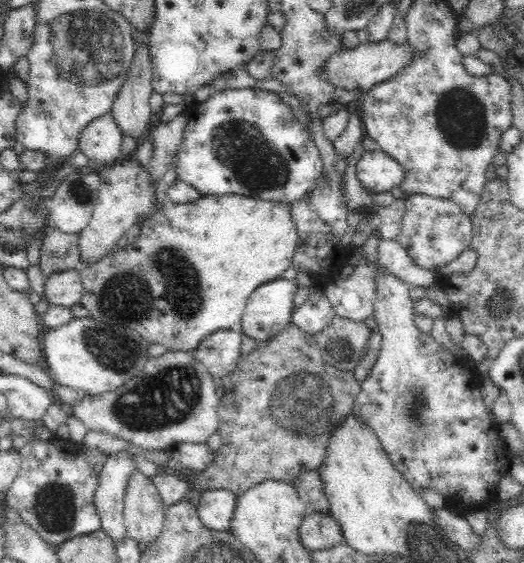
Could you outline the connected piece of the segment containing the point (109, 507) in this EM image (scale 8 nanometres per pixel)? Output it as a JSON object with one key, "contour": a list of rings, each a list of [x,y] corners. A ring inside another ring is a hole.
{"contour":[[[130,451],[109,453],[97,473],[94,503],[101,517],[101,527],[114,540],[114,545],[126,533],[123,520],[125,487],[132,472],[138,470],[131,455]]]}

